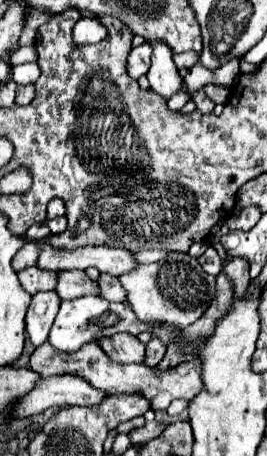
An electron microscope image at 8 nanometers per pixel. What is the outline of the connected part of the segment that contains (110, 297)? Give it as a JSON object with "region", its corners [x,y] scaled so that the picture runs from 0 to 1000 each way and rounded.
{"region":[[[375,599],[375,607],[360,612],[360,625],[375,634],[375,651],[390,651],[397,660],[464,660],[464,634],[449,634],[449,621],[434,616],[434,607],[404,599]]]}

